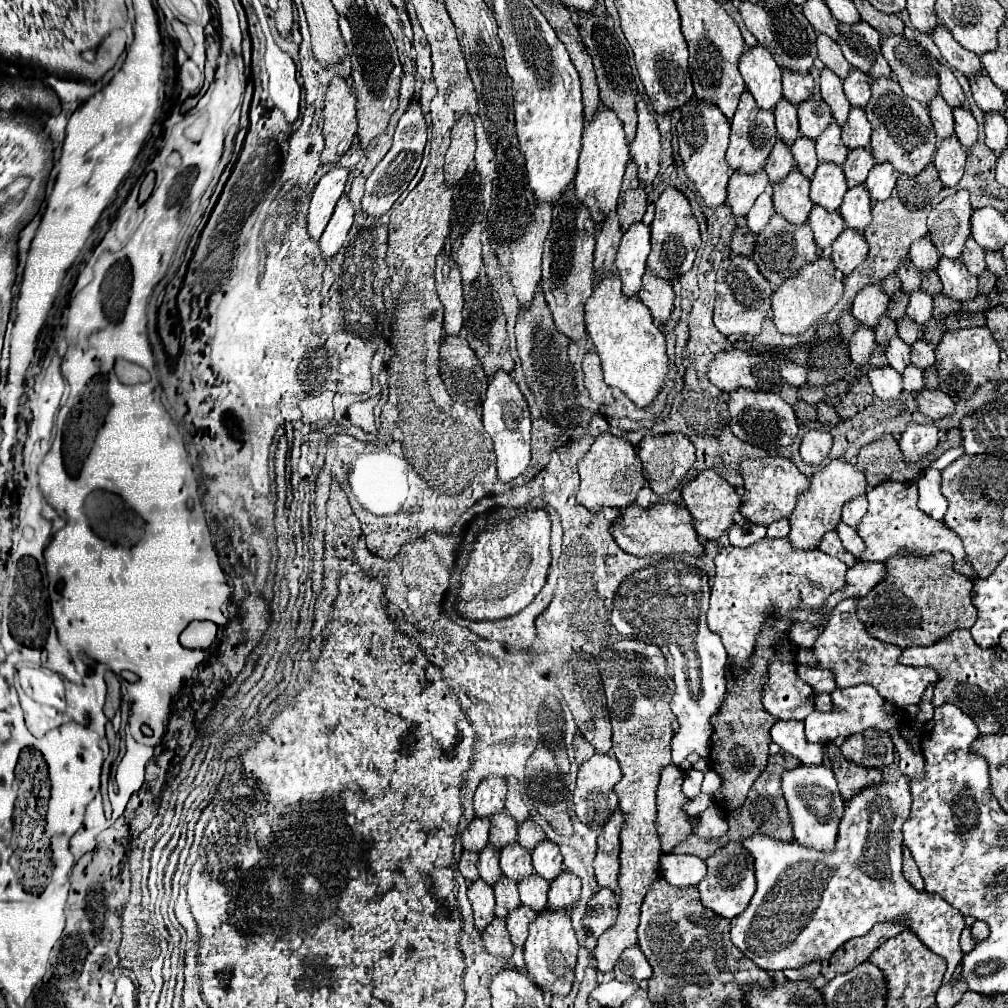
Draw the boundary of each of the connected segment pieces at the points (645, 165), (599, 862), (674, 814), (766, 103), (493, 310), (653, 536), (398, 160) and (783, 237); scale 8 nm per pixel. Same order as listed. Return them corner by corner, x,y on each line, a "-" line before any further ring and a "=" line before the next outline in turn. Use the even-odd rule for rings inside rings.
643,100
637,102
637,114
639,114
639,124
637,124
637,136
631,144
631,158
639,168
639,180
643,180
645,188
649,188
659,172
661,138
657,122
=
617,810
603,832
597,838
597,856
595,856
595,876
599,886
611,888
619,896
619,834
623,828
623,812
=
669,764
661,770
661,782
657,788
657,832
661,836
661,850
671,852
691,834
691,822
683,810
689,800
681,784
685,774
675,764
=
763,46
747,48
739,60
739,72
759,108
775,110
783,98
783,86
781,68
775,64
771,52
=
481,272
477,284
465,288
463,318
465,318
463,328
465,328
469,346
477,354
477,358
481,360
485,376
491,378
499,370
509,374
515,368
515,362
509,354
509,336
507,336
507,330
505,330
505,316
503,316
503,310
501,310
501,304
499,304
499,294
495,292
495,288
491,288
491,282
487,280
485,272
=
657,502
647,510
641,510
637,504
631,504
623,510
621,520
613,524
611,534
615,542
627,550
633,556
649,556
649,554
689,554
701,558
705,554
703,544
697,542
697,532
693,526
693,518
689,510
681,504
669,504
669,502
=
409,104
407,112
401,116
395,136
393,136
393,146
387,152
387,156
377,164
373,174
369,176
365,184
365,196
363,196
363,212
373,218
381,218
385,212
391,210
395,200
401,196
401,192
409,186
409,182
415,178
421,158
423,158
423,148
425,148
425,136
427,136
427,124
421,112
419,104
=
773,214
769,226
765,228
765,232
761,232
755,244
755,254
753,254
753,262
757,264
759,272
769,280
771,288
779,288
779,284
791,276
795,276
795,272
799,272
799,268
819,260
819,248
815,246
813,240
813,232
809,228
809,224
803,226
795,226
791,222
787,222
783,216

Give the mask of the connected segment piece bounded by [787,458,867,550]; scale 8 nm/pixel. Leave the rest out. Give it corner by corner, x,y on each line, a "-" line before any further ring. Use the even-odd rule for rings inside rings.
843,458
831,460
825,468
817,470
811,476
809,490
799,498
793,514
791,514
791,532
789,542
793,548
799,550
815,550
819,546
819,540
823,540
823,534
833,532
837,524
841,522
841,510
847,500
853,500
855,496
867,494
867,480
861,470
857,470
853,464
845,462

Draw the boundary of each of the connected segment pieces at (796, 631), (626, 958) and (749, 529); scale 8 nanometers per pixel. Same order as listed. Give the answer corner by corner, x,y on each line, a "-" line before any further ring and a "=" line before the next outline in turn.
795,622
795,624
791,626
789,638
791,638
791,642
793,642
795,646
799,646
799,648
811,648
811,644
813,644
815,638
817,638
817,634
819,634
819,628
813,628
813,626
809,626
809,624
799,624
799,622
=
637,946
627,948
619,956
613,972
615,972
615,978
619,982
625,982
625,984
633,984
635,982
635,984
641,984
641,986
653,976
653,970
651,970
645,954
=
733,524
729,530
729,542
731,546
739,546
739,548
747,548
759,540
765,538
765,528
757,526
757,524

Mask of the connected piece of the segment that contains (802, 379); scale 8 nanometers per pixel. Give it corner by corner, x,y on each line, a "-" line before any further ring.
789,360
781,366
781,376
795,388
807,386
807,368
803,368
799,364
793,364

